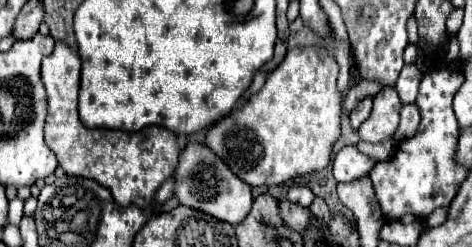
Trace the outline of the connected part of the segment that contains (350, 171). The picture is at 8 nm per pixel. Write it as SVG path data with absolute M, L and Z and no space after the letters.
M345 146L339 150L333 162L333 176L337 182L355 182L369 176L371 168L377 164L375 158L363 154L355 146Z

